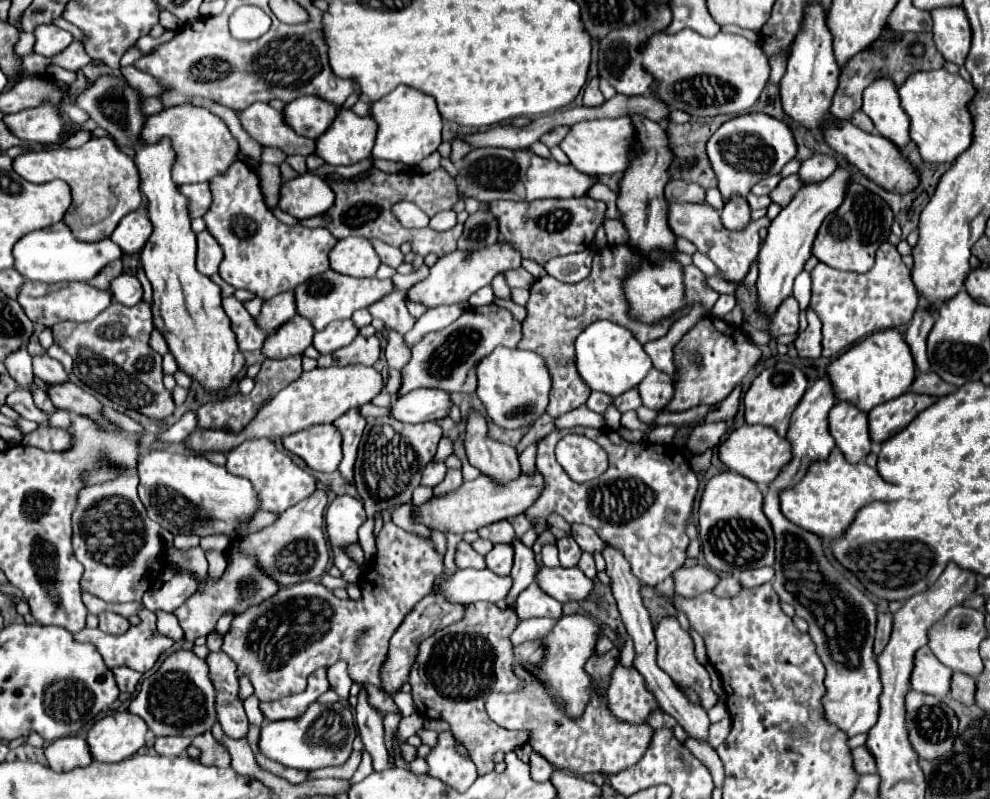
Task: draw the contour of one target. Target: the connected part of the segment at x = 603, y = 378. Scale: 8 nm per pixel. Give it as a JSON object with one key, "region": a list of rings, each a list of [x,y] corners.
{"region":[[[598,320],[590,324],[576,340],[576,368],[592,390],[616,398],[630,388],[636,388],[646,378],[652,368],[652,360],[644,352],[642,344],[638,344],[638,340],[626,332],[626,328],[608,320]]]}

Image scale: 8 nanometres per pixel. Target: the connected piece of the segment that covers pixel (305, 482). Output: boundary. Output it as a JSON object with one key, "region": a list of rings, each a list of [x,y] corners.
{"region":[[[246,440],[246,444],[240,444],[238,448],[230,450],[228,454],[222,452],[204,452],[200,454],[204,458],[208,458],[212,464],[224,466],[230,474],[248,478],[254,484],[254,490],[258,492],[258,504],[260,510],[268,510],[268,512],[276,512],[282,514],[286,508],[302,502],[304,498],[308,498],[314,490],[316,490],[316,480],[314,476],[310,476],[308,472],[304,472],[302,468],[298,468],[290,456],[286,456],[284,452],[276,450],[272,440]]]}

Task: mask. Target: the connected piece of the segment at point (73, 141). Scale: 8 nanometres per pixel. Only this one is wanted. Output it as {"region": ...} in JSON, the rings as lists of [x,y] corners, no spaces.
{"region":[[[78,130],[78,132],[76,132],[74,136],[70,136],[62,146],[66,146],[66,148],[76,148],[76,146],[86,144],[90,138],[92,138],[92,132],[90,132],[90,130]]]}

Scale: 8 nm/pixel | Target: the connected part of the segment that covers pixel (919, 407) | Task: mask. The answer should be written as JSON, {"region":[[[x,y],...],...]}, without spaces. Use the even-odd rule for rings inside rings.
{"region":[[[906,392],[904,396],[898,396],[896,400],[884,402],[870,410],[868,414],[868,426],[870,426],[870,438],[874,444],[882,444],[900,430],[904,430],[922,410],[926,410],[930,404],[934,404],[936,398],[912,394]]]}

